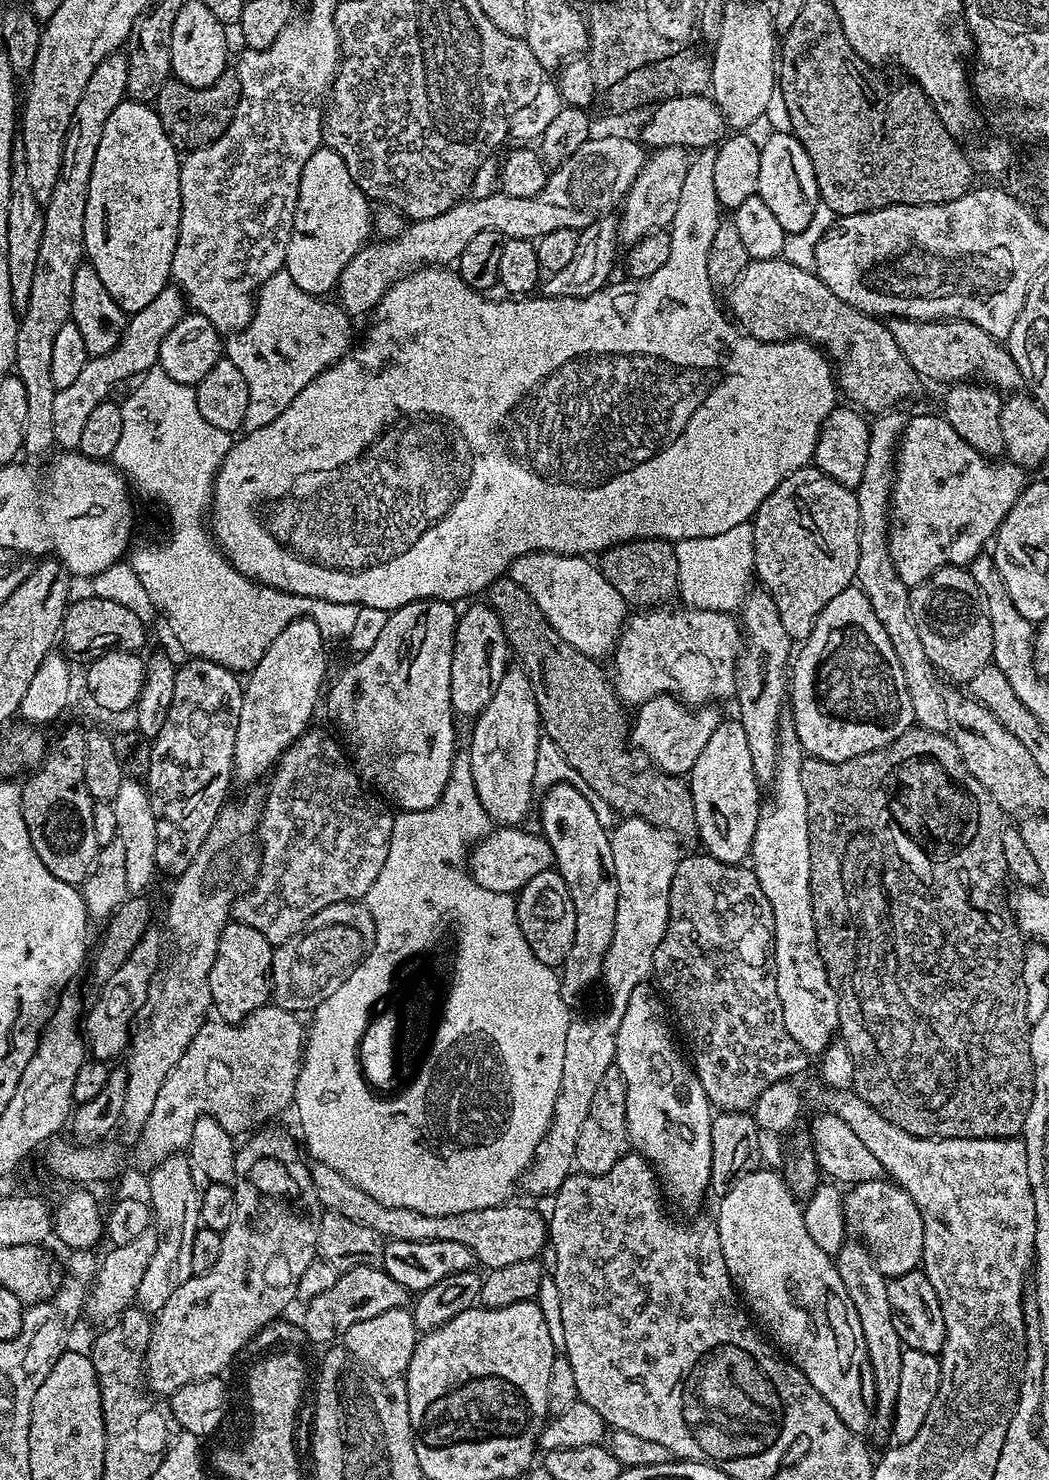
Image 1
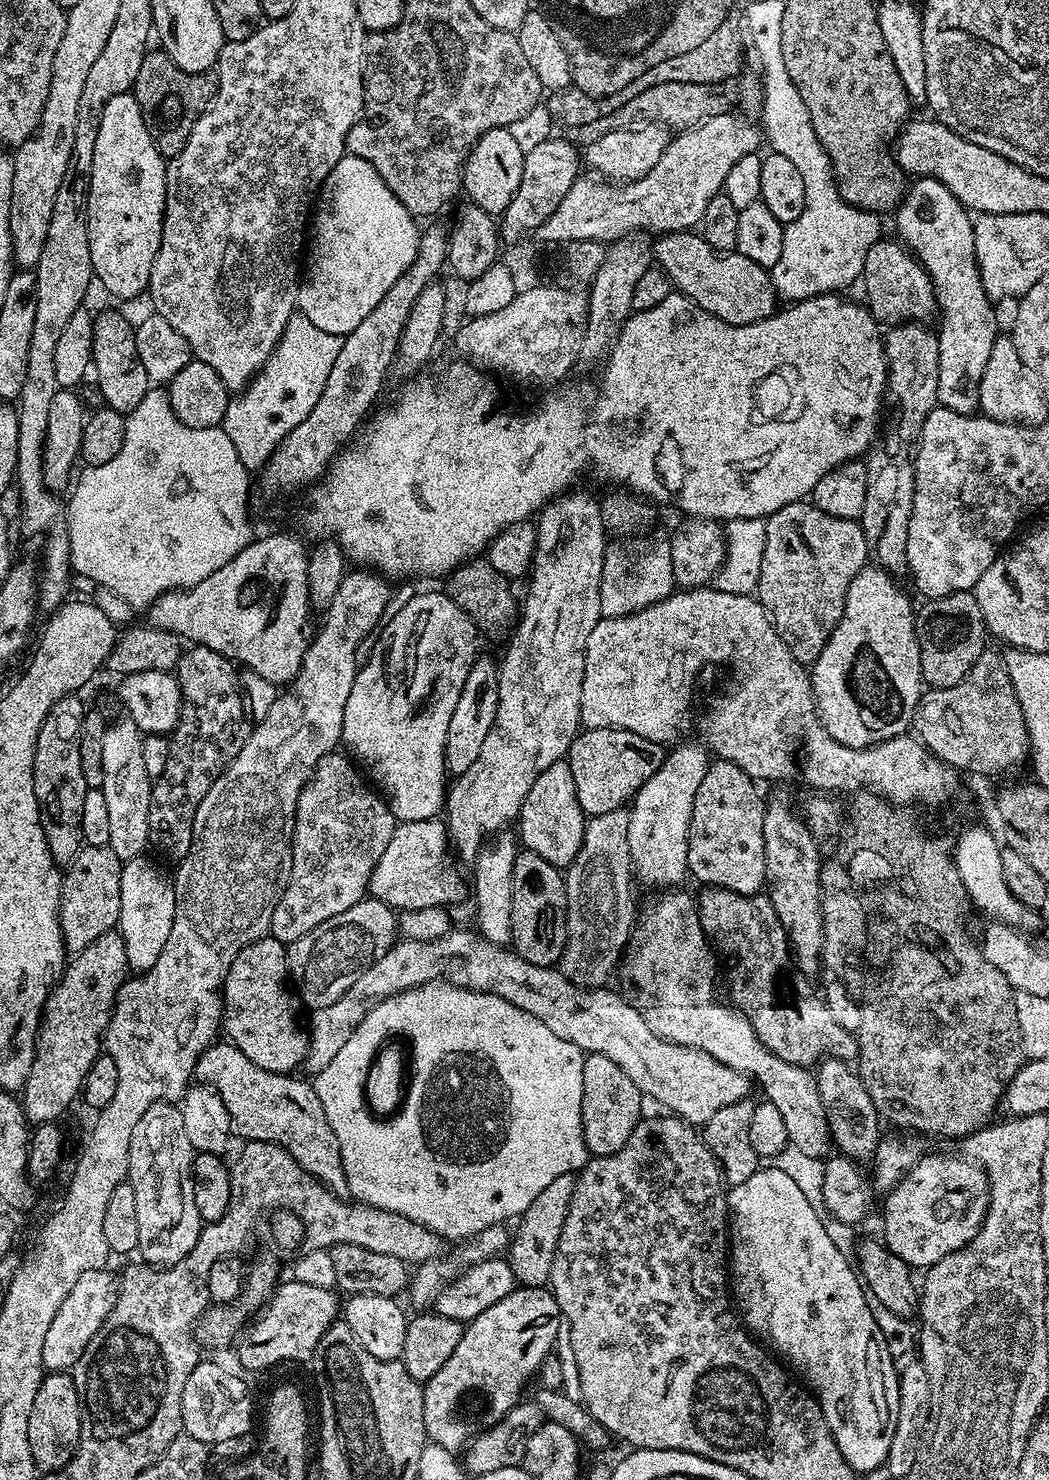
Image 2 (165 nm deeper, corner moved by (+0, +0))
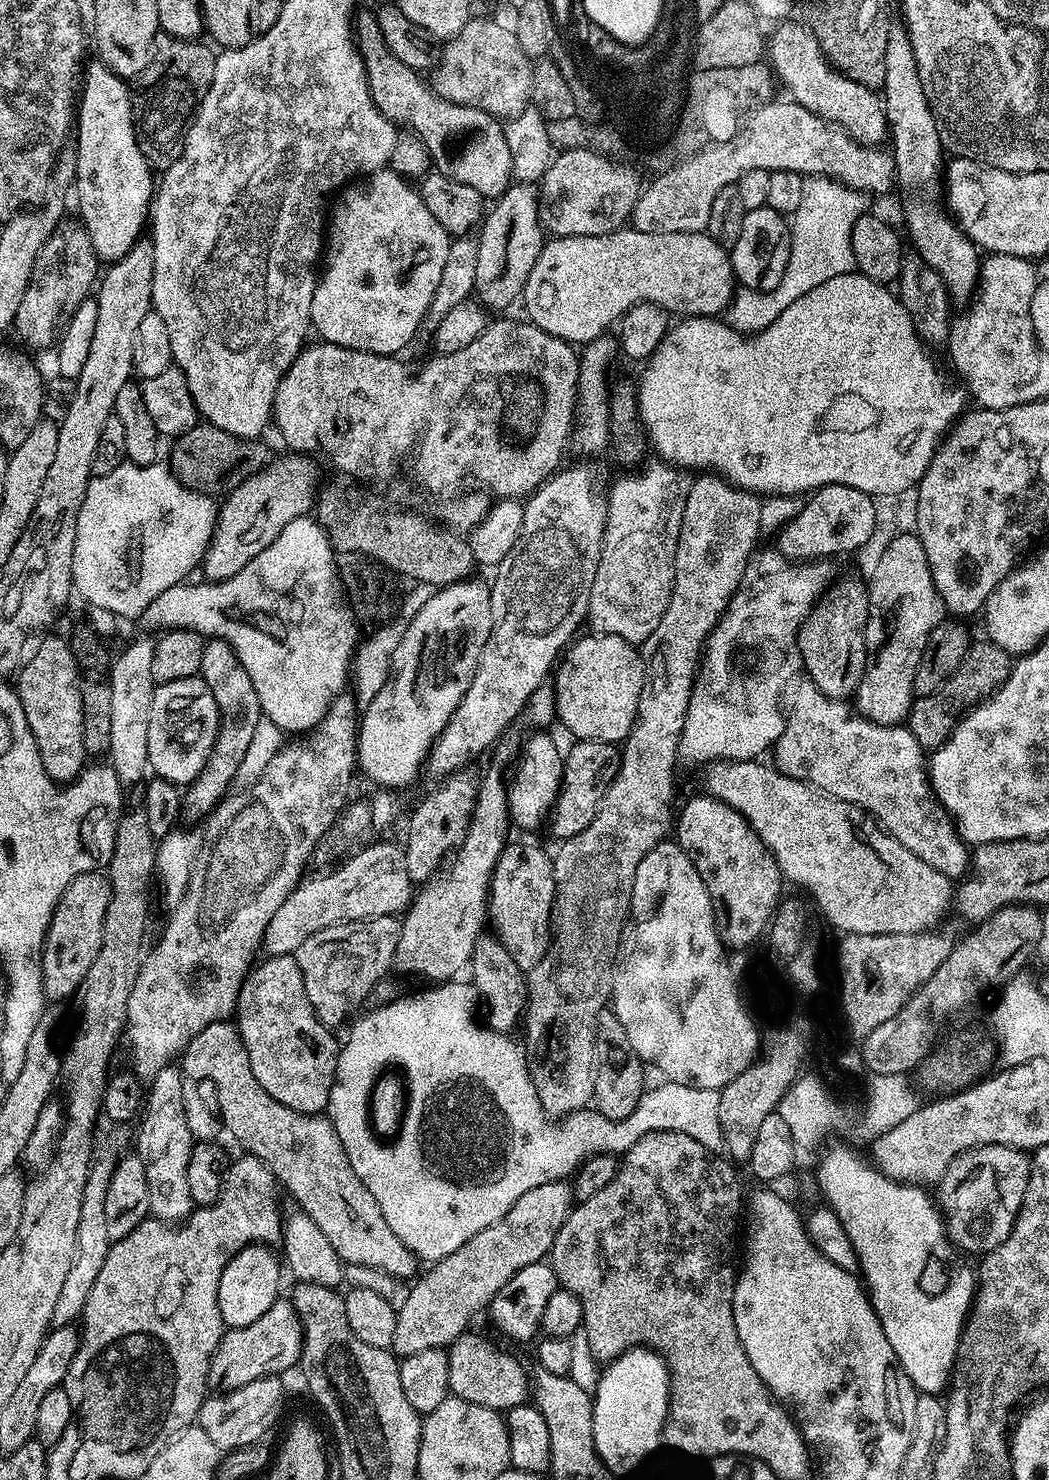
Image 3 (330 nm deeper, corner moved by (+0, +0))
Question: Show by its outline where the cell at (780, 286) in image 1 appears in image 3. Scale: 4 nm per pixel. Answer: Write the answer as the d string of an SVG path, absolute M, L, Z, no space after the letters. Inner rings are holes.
M625 226L601 236L557 236L549 239L538 254L533 269L526 278L522 303L528 311L527 319L546 334L567 340L573 346L589 344L605 335L625 312L636 304L657 304L677 317L719 317L727 313L738 287L732 273L732 257L703 232L640 232Z

